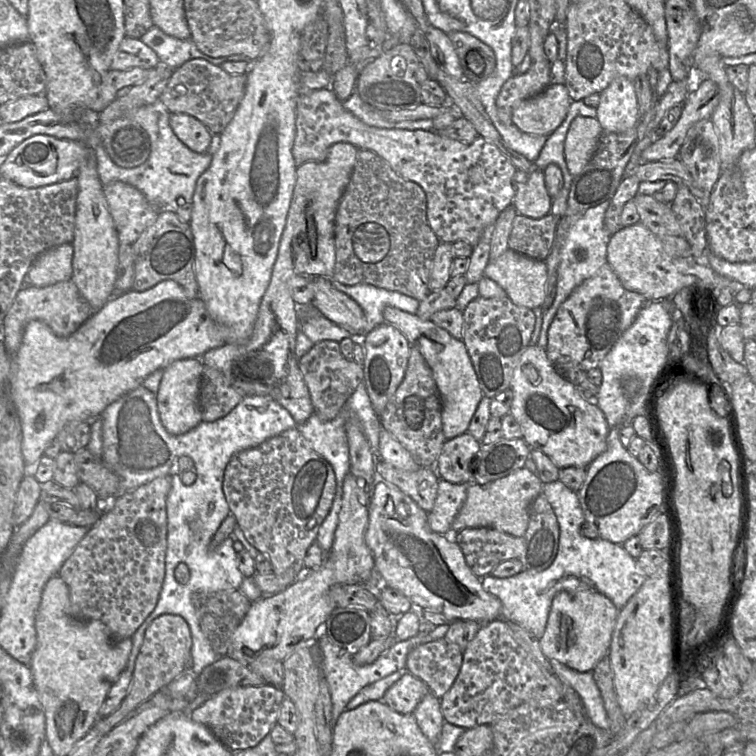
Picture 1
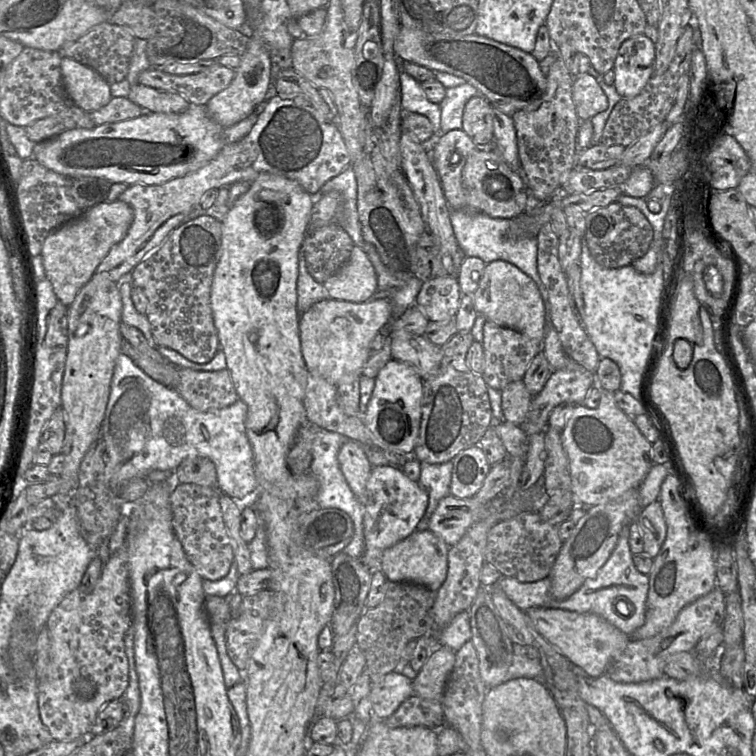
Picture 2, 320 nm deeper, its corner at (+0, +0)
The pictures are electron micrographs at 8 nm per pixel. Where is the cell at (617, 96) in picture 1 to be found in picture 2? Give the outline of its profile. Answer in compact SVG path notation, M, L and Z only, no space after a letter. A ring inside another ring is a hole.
M645 34L625 40L618 51L614 86L622 98L638 95L653 75L656 44Z

